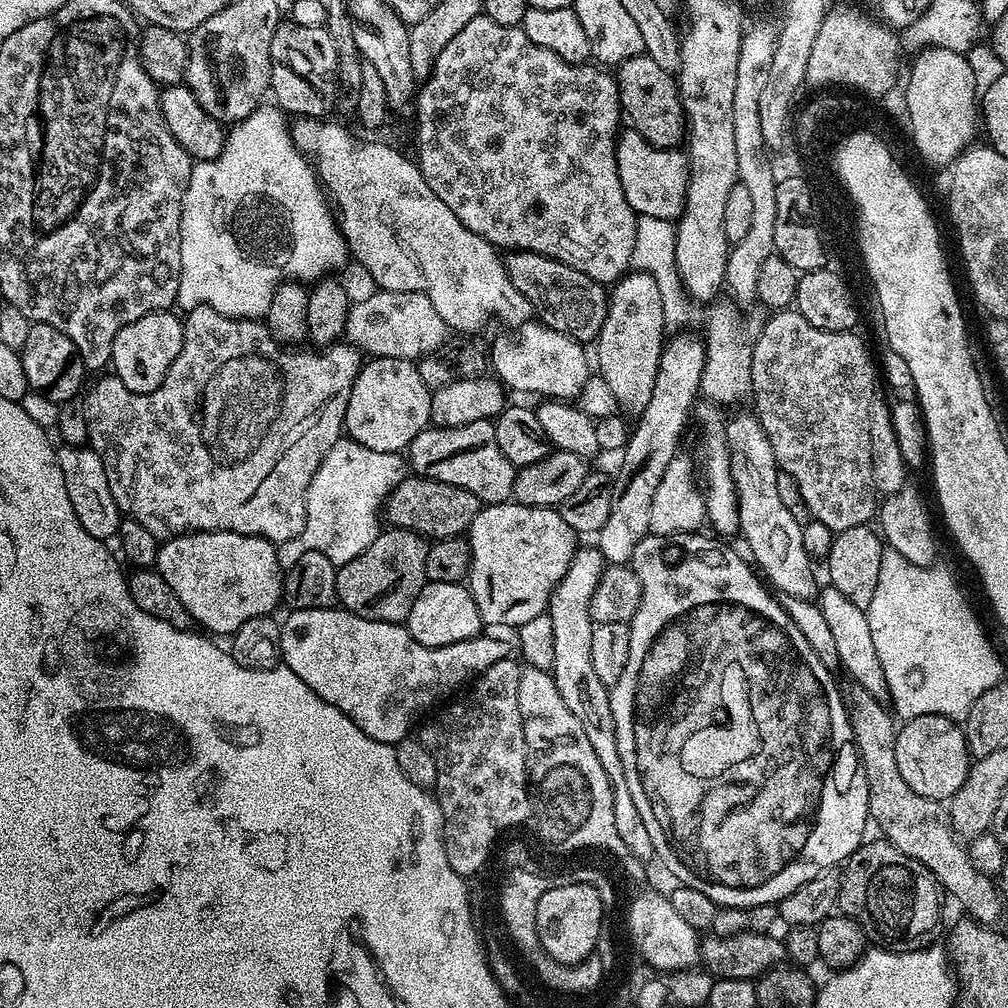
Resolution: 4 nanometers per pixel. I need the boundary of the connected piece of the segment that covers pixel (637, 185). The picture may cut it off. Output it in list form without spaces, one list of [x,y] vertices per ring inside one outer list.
[[[624,130],[616,137],[616,161],[622,194],[626,194],[626,202],[637,216],[679,220],[688,185],[688,157],[680,148],[659,148],[646,142],[642,134]]]

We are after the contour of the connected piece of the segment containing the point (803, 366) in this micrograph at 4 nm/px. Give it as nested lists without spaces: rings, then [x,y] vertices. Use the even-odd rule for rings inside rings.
[[[776,310],[769,316],[772,317],[761,326],[752,344],[750,400],[756,403],[757,422],[766,438],[770,438],[776,467],[798,482],[809,517],[828,527],[833,534],[850,530],[850,526],[868,524],[871,516],[873,519],[878,512],[874,466],[870,458],[870,410],[877,399],[877,365],[872,365],[872,356],[855,331],[818,330],[818,326],[810,326],[795,310]]]

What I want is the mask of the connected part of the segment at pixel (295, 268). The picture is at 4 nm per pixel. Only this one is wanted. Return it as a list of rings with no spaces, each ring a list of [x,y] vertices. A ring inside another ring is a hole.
[[[261,106],[256,111],[250,113],[246,119],[235,125],[227,133],[224,149],[222,154],[218,154],[218,158],[193,163],[190,182],[186,186],[186,194],[184,195],[182,222],[180,223],[182,270],[180,271],[180,281],[178,282],[176,304],[179,307],[184,307],[184,310],[191,310],[197,308],[199,304],[205,304],[214,310],[218,310],[218,314],[226,314],[239,320],[260,320],[267,317],[270,310],[270,298],[282,281],[315,282],[325,274],[336,270],[332,268],[342,267],[344,259],[346,261],[349,259],[348,243],[345,242],[344,235],[341,234],[337,221],[330,211],[329,201],[322,191],[322,185],[314,171],[313,165],[305,159],[301,149],[297,148],[296,141],[293,140],[292,133],[289,131],[289,121],[284,121],[286,119],[285,113],[279,107],[271,107]]]

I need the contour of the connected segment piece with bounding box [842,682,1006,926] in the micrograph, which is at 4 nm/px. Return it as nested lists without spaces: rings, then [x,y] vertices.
[[[849,683],[843,689],[844,707],[848,709],[848,721],[852,727],[852,738],[860,754],[868,783],[868,815],[873,825],[880,827],[879,835],[902,854],[922,862],[926,870],[934,874],[941,889],[948,892],[965,908],[967,915],[979,924],[999,925],[1004,916],[1005,897],[1000,895],[997,881],[980,872],[968,857],[965,841],[952,828],[952,822],[945,805],[939,800],[922,798],[914,794],[902,774],[898,774],[898,762],[894,759],[894,746],[898,731],[893,713],[862,686]]]

